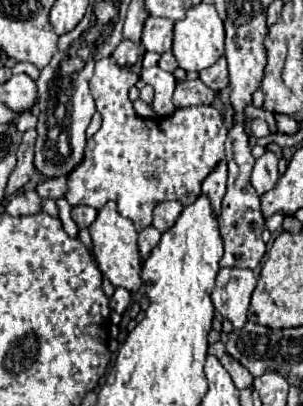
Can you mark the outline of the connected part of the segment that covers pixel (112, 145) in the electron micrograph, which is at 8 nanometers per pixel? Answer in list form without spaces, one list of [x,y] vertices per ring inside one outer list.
[[[111,56],[97,62],[95,76],[89,84],[103,122],[97,134],[87,140],[83,162],[67,176],[65,198],[71,206],[83,202],[95,210],[115,200],[119,214],[133,220],[137,232],[141,232],[151,224],[153,208],[159,202],[177,200],[185,206],[195,202],[201,194],[201,182],[225,160],[227,128],[213,106],[179,108],[175,114],[161,118],[161,122],[137,116],[127,96],[137,78],[131,68],[119,68]]]

